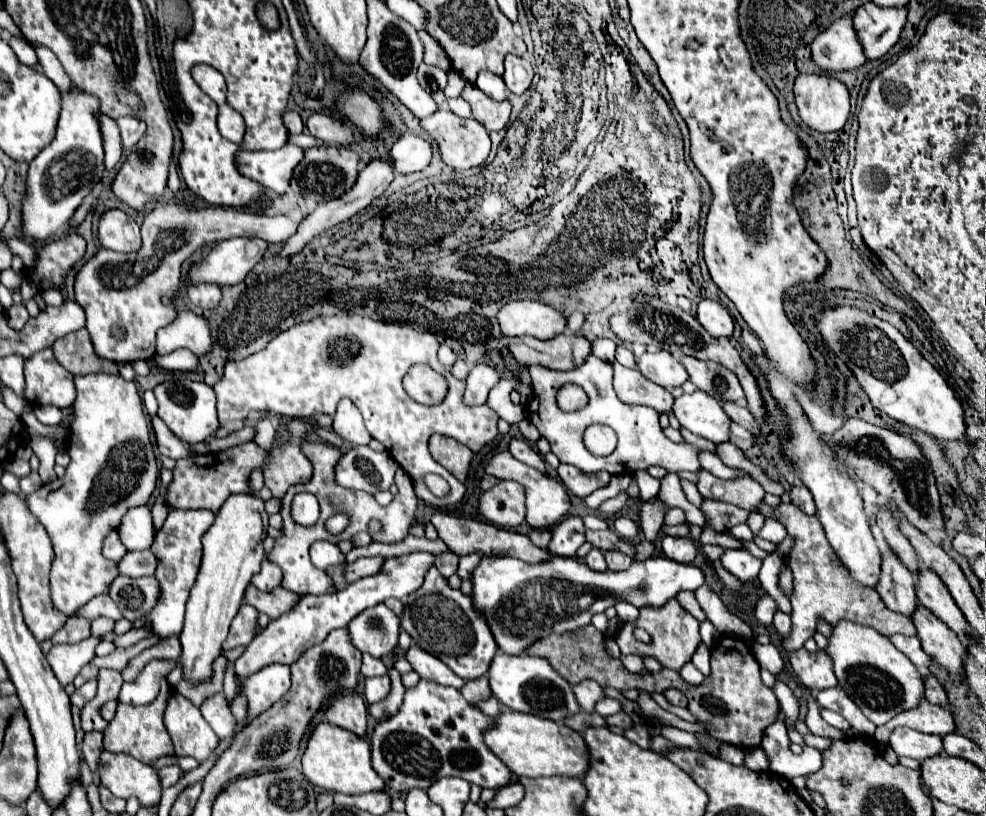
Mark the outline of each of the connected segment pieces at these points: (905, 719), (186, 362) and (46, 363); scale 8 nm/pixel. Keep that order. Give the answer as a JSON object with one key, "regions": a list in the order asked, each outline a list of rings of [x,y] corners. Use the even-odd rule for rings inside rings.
{"regions":[[[[921,701],[915,709],[909,709],[907,713],[899,713],[899,717],[893,717],[887,725],[877,727],[875,731],[875,739],[883,745],[889,743],[889,735],[893,733],[895,727],[911,727],[917,729],[921,733],[933,733],[933,735],[947,735],[955,731],[955,723],[953,723],[953,715],[949,709],[933,705],[929,701]]],[[[179,349],[171,355],[165,355],[163,359],[157,359],[157,365],[169,371],[193,371],[197,367],[197,355],[193,355],[189,349]]],[[[51,349],[37,351],[25,361],[23,397],[31,405],[55,405],[61,409],[73,405],[73,375],[55,361]]]]}

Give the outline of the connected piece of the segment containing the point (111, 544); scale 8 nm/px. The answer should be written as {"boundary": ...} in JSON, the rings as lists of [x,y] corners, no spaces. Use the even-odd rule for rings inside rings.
{"boundary":[[[111,531],[103,541],[103,557],[111,559],[111,561],[119,561],[125,553],[127,553],[127,549],[121,545],[117,531]]]}

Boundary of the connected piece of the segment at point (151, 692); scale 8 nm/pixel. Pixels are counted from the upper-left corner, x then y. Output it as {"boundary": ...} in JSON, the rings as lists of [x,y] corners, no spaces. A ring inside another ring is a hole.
{"boundary":[[[173,659],[149,661],[135,681],[123,683],[119,701],[134,706],[151,703],[160,691],[161,677],[167,677],[167,673],[171,669],[175,669],[175,665],[177,665],[177,661],[173,661]]]}

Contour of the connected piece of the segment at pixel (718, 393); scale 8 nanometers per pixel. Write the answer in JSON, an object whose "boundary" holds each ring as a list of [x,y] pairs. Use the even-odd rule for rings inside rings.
{"boundary":[[[681,357],[683,367],[689,373],[691,383],[711,395],[717,401],[743,403],[745,393],[737,381],[737,375],[715,361],[701,361],[695,357]]]}

